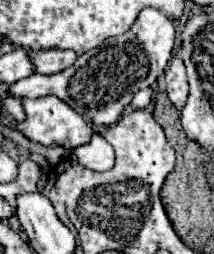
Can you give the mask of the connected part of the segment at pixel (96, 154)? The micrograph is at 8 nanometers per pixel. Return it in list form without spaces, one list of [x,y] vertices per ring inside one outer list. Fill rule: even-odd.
[[[97,133],[93,135],[93,139],[89,143],[75,149],[75,155],[77,155],[81,165],[85,165],[85,167],[89,167],[93,171],[107,171],[107,169],[111,169],[115,165],[113,147]]]

